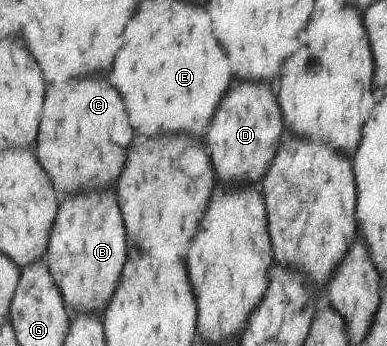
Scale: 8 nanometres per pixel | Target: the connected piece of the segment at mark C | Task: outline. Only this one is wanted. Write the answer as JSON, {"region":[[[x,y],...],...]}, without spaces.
{"region":[[[85,76],[81,82],[79,78],[69,78],[53,84],[47,92],[37,156],[53,176],[57,192],[87,194],[85,190],[111,186],[119,178],[125,166],[125,150],[133,136],[135,130],[129,124],[123,98],[111,82],[103,76]]]}

